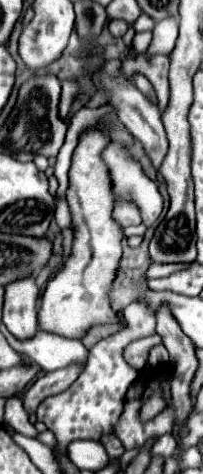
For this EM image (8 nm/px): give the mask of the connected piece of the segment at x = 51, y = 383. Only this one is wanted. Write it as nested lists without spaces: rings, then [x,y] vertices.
[[[68,365],[64,369],[58,369],[58,371],[50,371],[46,373],[42,379],[38,379],[28,391],[26,395],[22,397],[22,403],[24,403],[24,409],[26,413],[34,413],[38,409],[38,405],[50,397],[50,395],[56,395],[60,391],[64,391],[66,387],[70,387],[78,375],[80,375],[80,367],[78,365]]]

